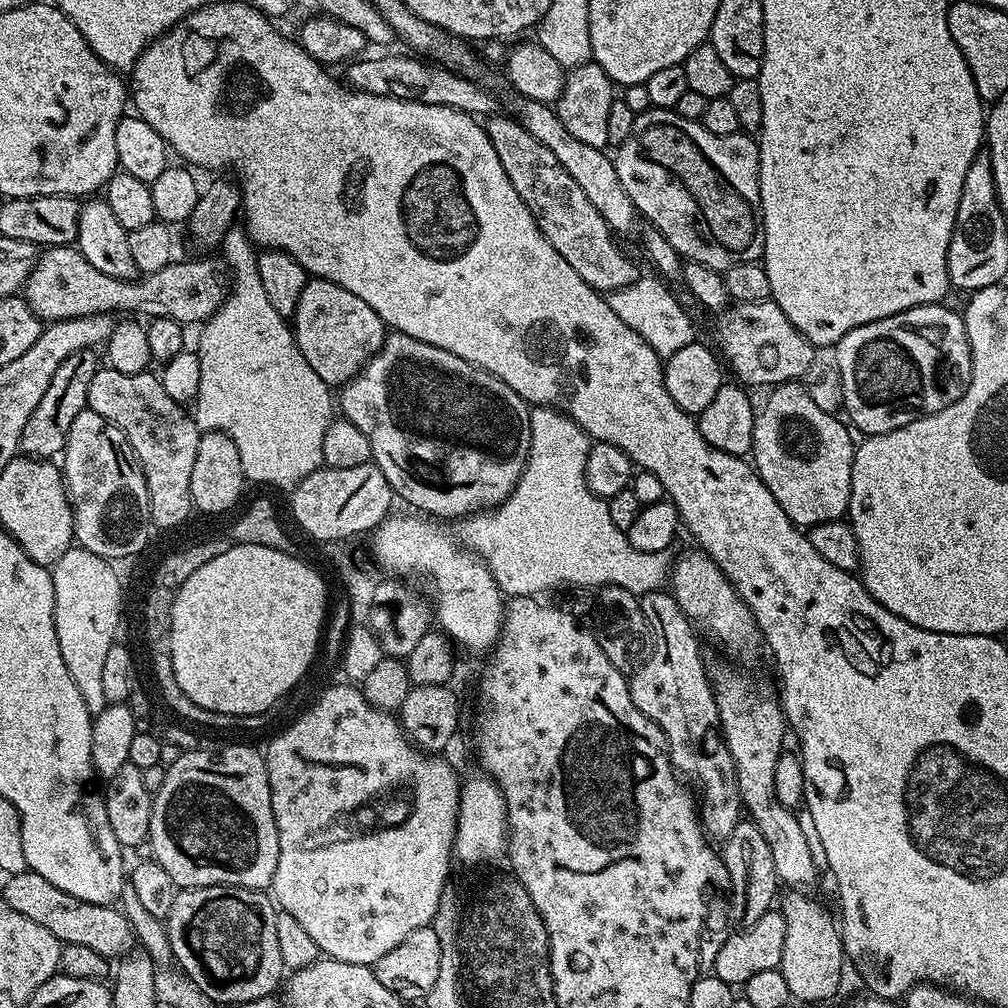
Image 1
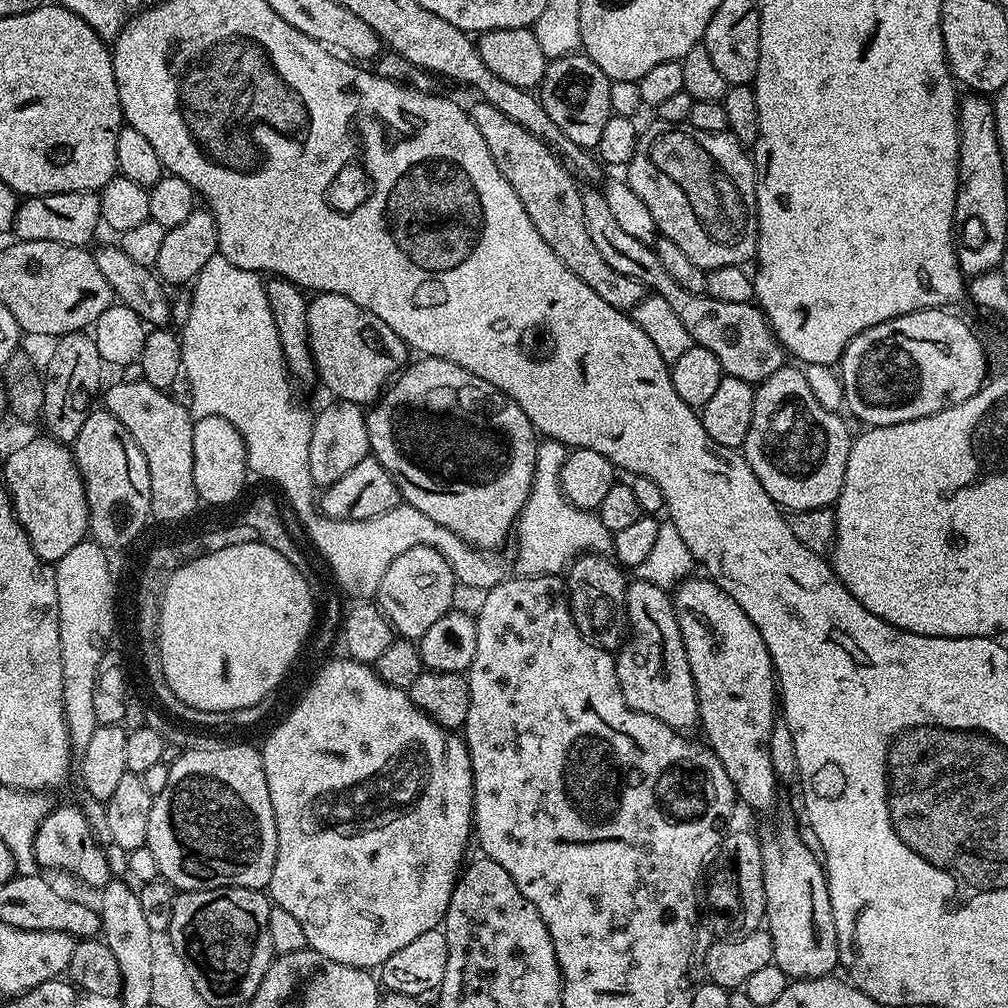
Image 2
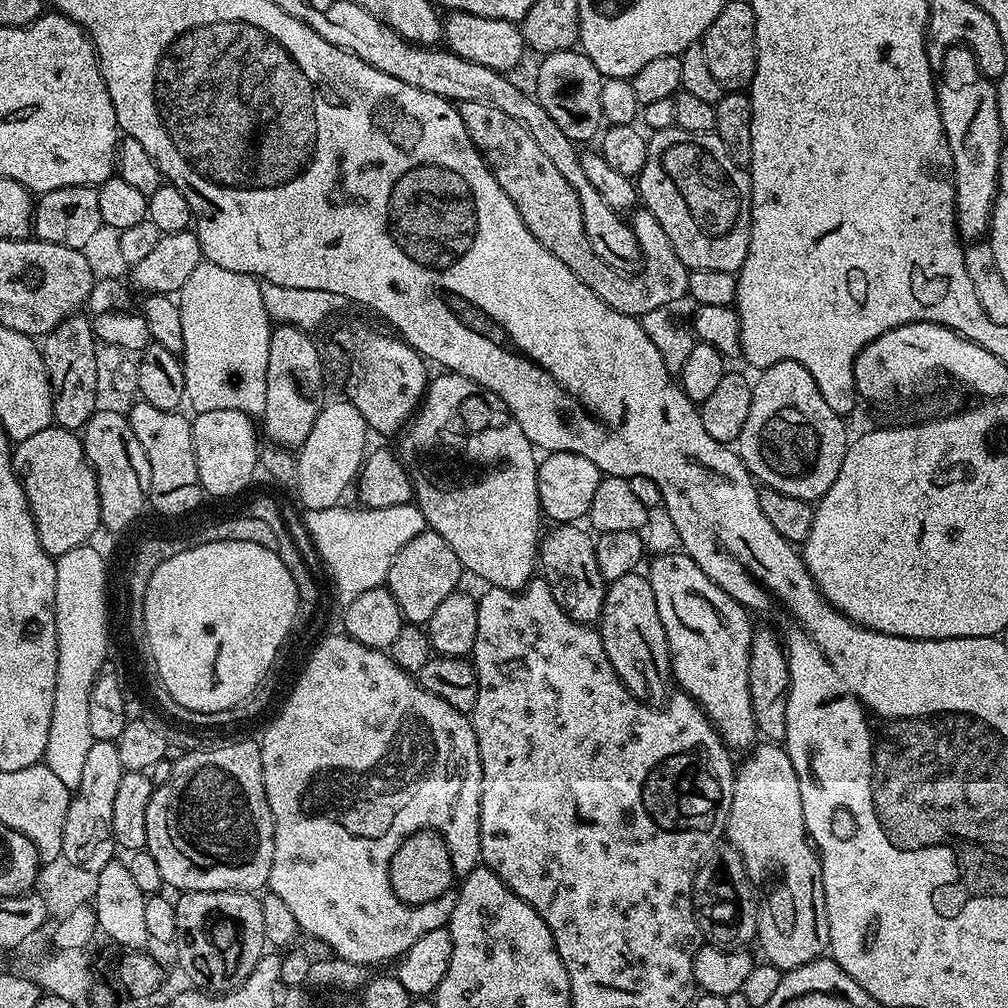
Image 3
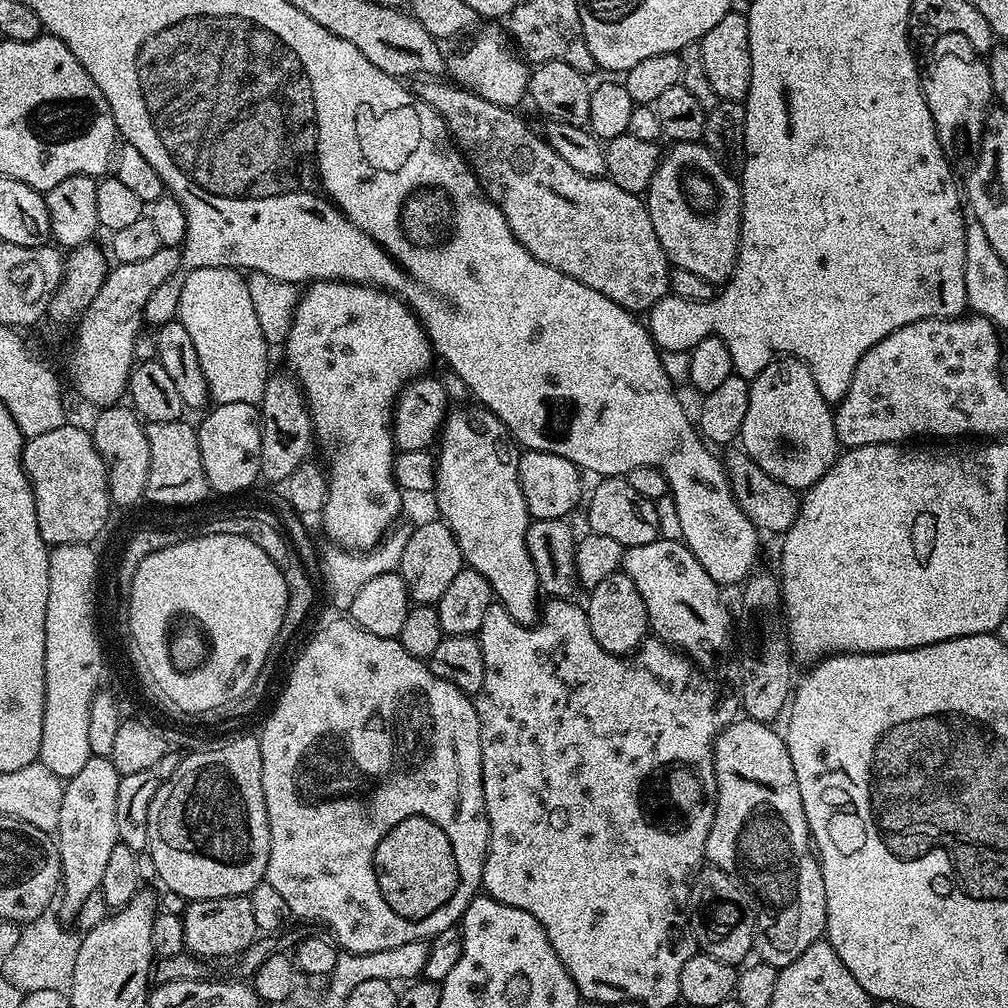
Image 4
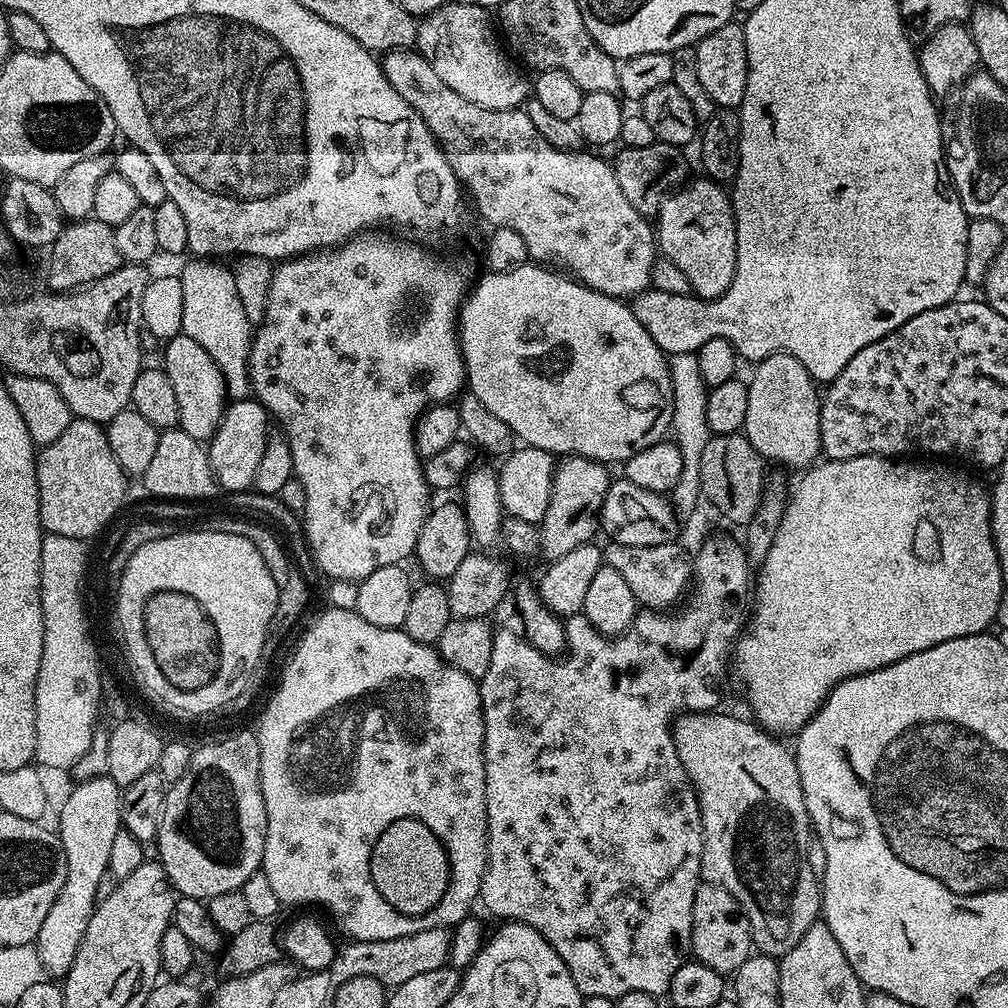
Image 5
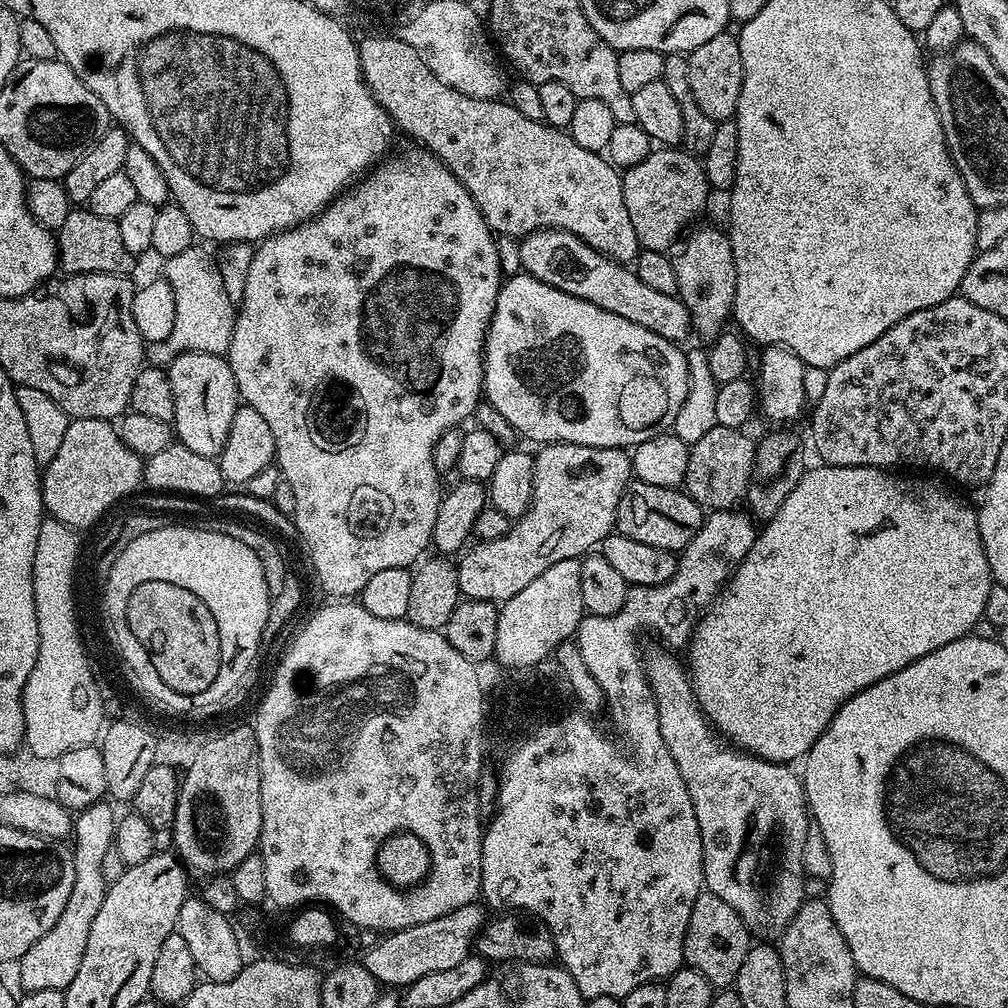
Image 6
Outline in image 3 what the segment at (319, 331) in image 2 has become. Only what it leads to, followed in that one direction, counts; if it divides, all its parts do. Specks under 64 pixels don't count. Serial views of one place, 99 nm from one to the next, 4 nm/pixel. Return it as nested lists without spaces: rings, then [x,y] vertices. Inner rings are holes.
[[[340,324],[332,332],[332,344],[344,359],[343,395],[358,406],[358,414],[366,418],[373,433],[395,437],[416,415],[424,391],[428,389],[430,371],[420,353],[399,335],[391,335],[375,332],[368,324]]]

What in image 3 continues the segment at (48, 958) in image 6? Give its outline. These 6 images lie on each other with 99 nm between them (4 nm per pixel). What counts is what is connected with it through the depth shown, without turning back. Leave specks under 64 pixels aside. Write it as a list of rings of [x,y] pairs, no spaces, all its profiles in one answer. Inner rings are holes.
[[[93,740],[86,753],[82,770],[82,782],[74,789],[62,830],[63,855],[78,866],[98,873],[117,855],[118,845],[112,836],[114,822],[114,797],[118,795],[118,782],[122,782],[125,771],[122,758],[118,758],[118,746],[114,740]]]

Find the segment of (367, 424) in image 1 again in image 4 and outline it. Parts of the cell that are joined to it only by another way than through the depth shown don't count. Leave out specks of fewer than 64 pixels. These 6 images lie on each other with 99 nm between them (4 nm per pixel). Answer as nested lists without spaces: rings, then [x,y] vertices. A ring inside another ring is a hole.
[[[483,406],[476,408],[456,408],[449,411],[440,429],[436,457],[436,508],[439,519],[447,524],[456,536],[458,546],[464,555],[464,563],[473,568],[486,582],[490,582],[493,597],[519,624],[533,625],[542,615],[542,589],[534,562],[526,550],[526,530],[530,523],[526,498],[518,482],[518,462],[520,452],[514,437],[493,412]]]

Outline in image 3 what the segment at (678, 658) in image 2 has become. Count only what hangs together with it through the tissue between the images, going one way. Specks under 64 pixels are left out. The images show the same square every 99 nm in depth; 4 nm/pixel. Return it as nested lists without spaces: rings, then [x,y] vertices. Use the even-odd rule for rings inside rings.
[[[639,571],[631,572],[605,587],[598,631],[606,658],[610,658],[610,666],[614,666],[631,696],[645,702],[660,702],[669,695],[672,659],[668,653],[666,630],[662,630],[662,618],[658,618],[654,590],[650,590],[647,575]]]

